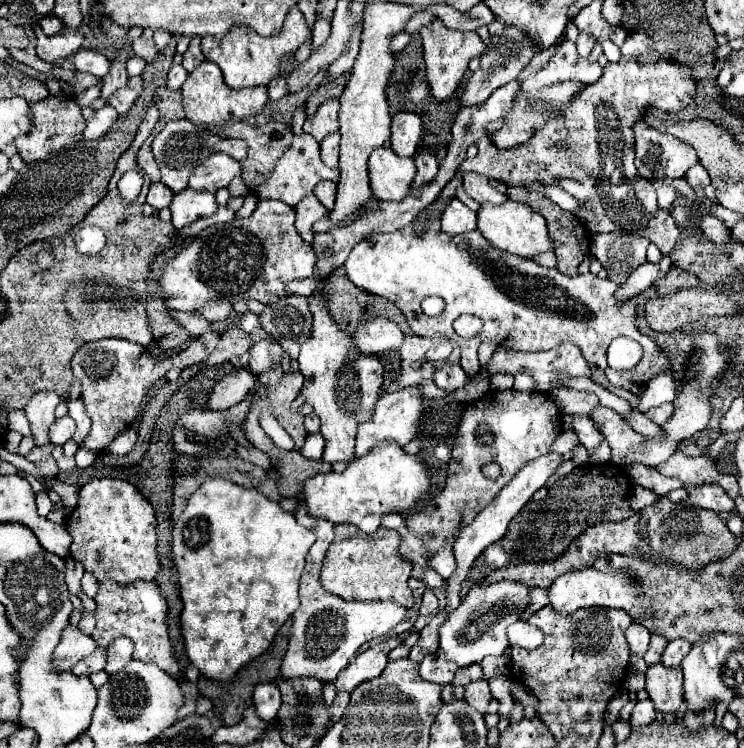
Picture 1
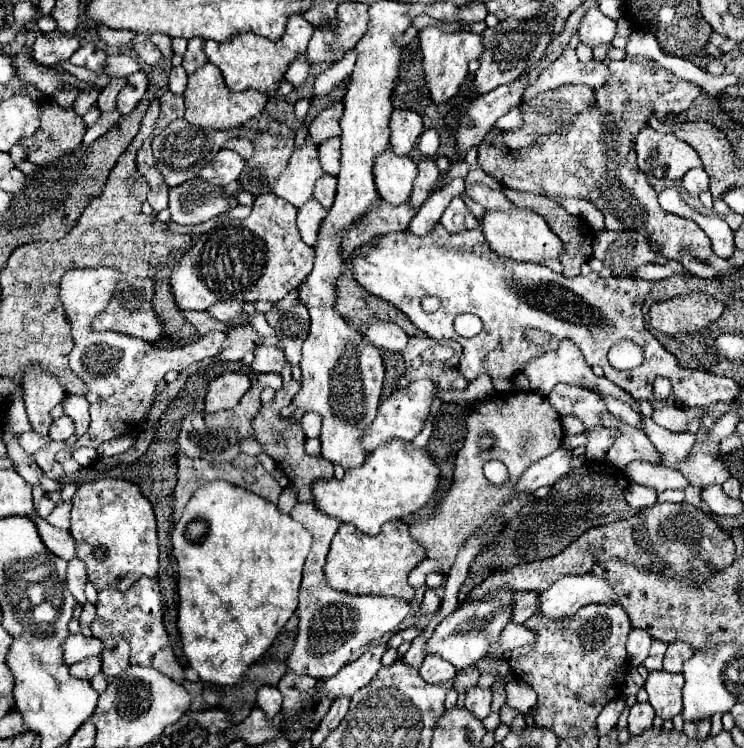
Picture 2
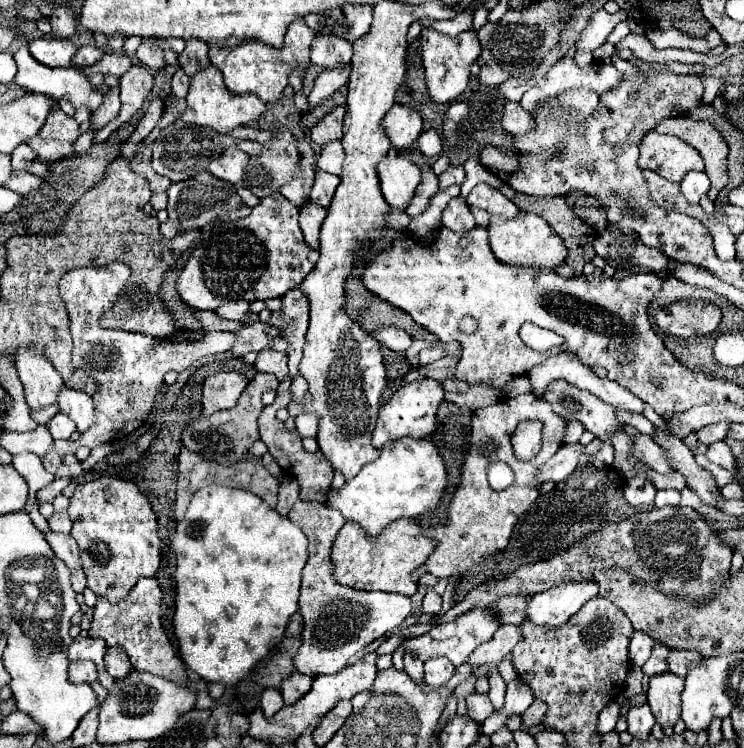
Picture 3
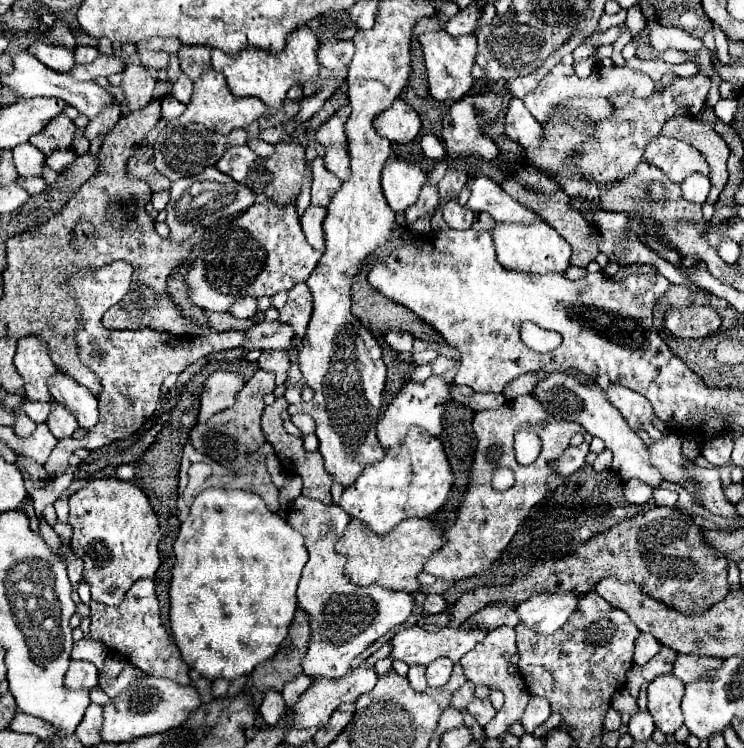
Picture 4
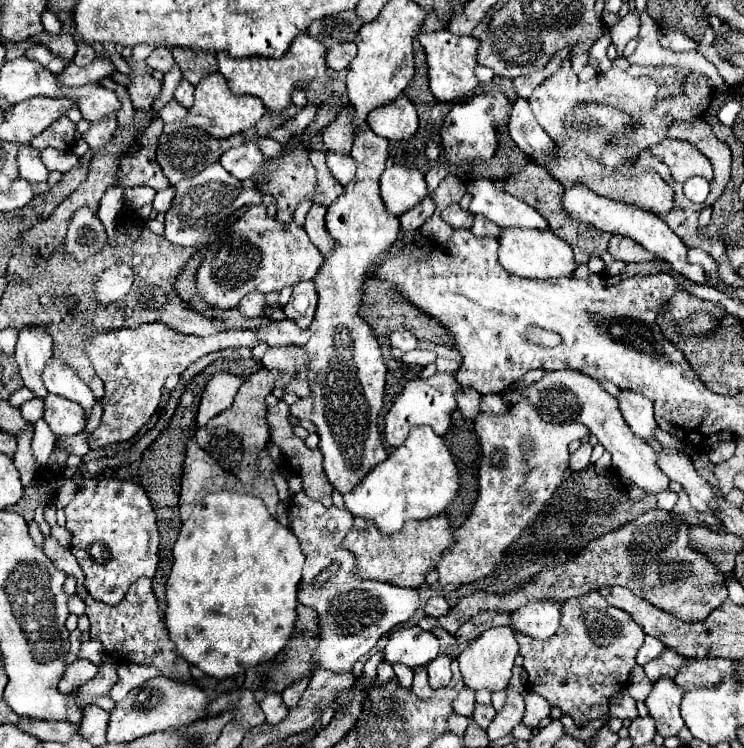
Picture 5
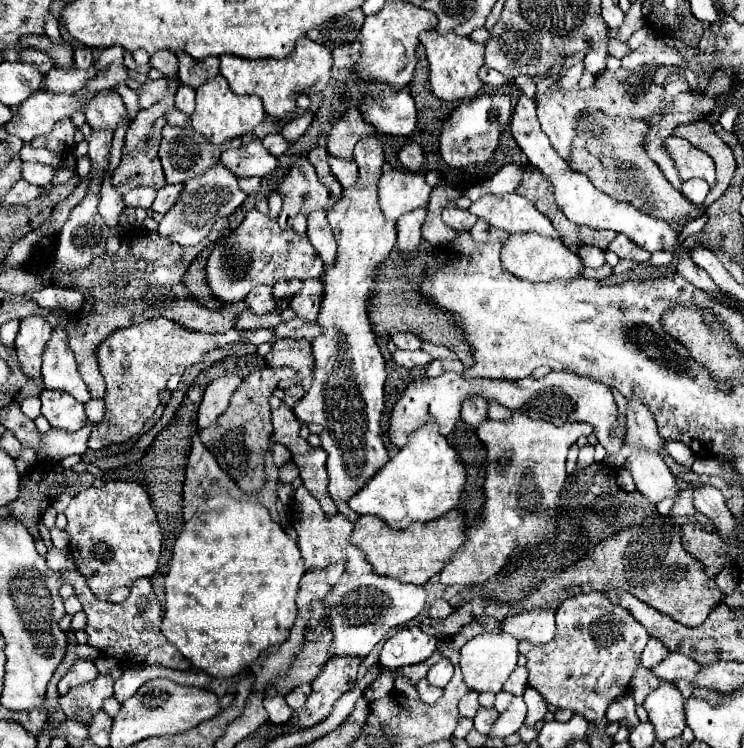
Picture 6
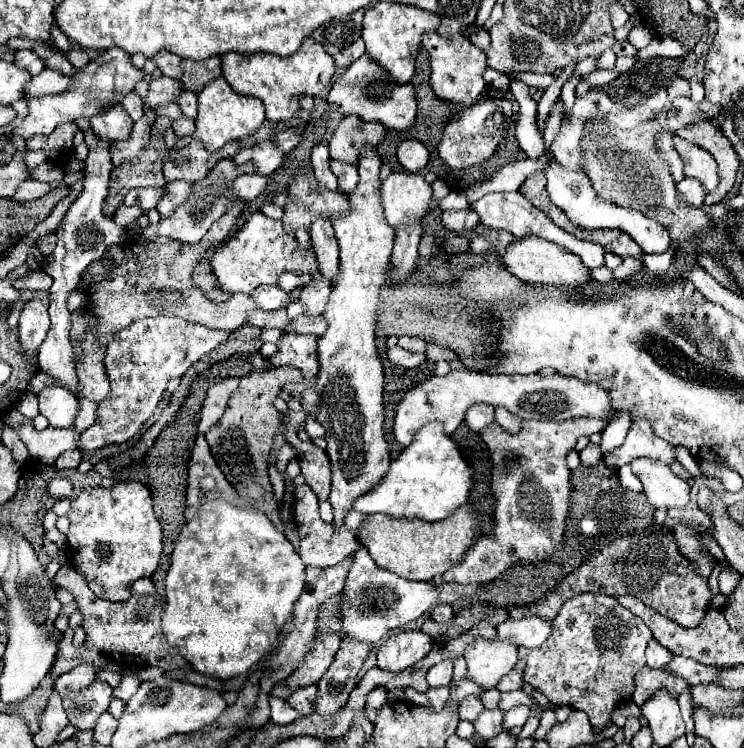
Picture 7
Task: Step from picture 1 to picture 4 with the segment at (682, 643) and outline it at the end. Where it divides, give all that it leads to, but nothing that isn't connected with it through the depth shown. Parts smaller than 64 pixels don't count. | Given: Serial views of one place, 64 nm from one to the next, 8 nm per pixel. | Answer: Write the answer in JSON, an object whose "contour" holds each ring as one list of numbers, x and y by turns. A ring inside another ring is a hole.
{"contour":[[678,654,674,660,674,674,684,684,696,680,696,676,702,676,704,672,710,672,712,668,720,666,718,658,710,656,698,656,698,654]]}

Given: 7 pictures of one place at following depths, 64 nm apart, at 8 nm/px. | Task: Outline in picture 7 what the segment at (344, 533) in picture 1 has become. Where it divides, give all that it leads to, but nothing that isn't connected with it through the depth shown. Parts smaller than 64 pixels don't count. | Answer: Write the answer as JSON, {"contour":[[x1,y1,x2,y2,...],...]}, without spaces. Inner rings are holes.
{"contour":[[462,506,452,516,440,522,398,520,384,514,372,514,362,522,358,530,358,540,370,552,376,566,408,580,430,582,434,576,452,568,464,556,466,548,478,534,480,526,476,514,470,506]]}

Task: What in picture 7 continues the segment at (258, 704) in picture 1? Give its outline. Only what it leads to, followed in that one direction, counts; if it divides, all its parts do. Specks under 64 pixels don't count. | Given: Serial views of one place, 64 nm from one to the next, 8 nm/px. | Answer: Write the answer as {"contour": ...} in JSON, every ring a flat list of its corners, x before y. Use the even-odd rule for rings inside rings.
{"contour":[[276,696,270,698,270,710,272,710,270,720,274,724,292,724,294,720,300,718,300,714,290,704,286,704,286,700,276,698]]}

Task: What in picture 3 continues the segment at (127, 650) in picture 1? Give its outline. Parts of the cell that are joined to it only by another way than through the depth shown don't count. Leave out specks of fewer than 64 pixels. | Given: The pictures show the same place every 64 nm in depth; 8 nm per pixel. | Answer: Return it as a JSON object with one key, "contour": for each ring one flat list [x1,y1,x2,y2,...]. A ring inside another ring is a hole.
{"contour":[[112,646,106,650,104,666,112,678,124,678,132,670,132,666,128,662,128,654,124,652,122,646]]}

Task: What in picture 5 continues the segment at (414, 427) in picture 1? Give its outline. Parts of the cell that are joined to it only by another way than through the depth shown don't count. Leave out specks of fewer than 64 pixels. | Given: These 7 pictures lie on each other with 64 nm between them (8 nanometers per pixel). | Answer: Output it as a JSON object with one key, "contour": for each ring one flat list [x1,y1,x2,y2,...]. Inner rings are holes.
{"contour":[[434,374,426,380,420,380,420,378,410,380,404,386,404,390,400,392,400,396,394,400,392,408,388,410,388,414,384,418,384,440,386,440,386,444,392,448,400,446,414,426,430,426,438,436,444,436,448,426,450,426,450,414,456,408,454,394,458,390,462,390,462,386,456,384,454,376,450,376,450,374]]}

